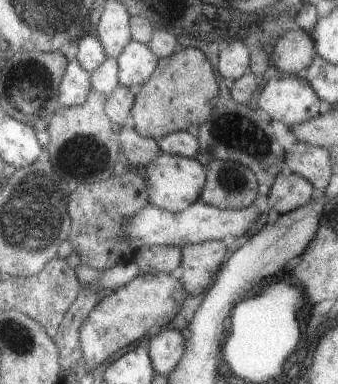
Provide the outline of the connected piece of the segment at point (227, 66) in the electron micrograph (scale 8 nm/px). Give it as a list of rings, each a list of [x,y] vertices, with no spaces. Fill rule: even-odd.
[[[234,41],[227,44],[219,53],[217,71],[227,82],[234,82],[239,76],[249,71],[251,48],[243,41]]]

